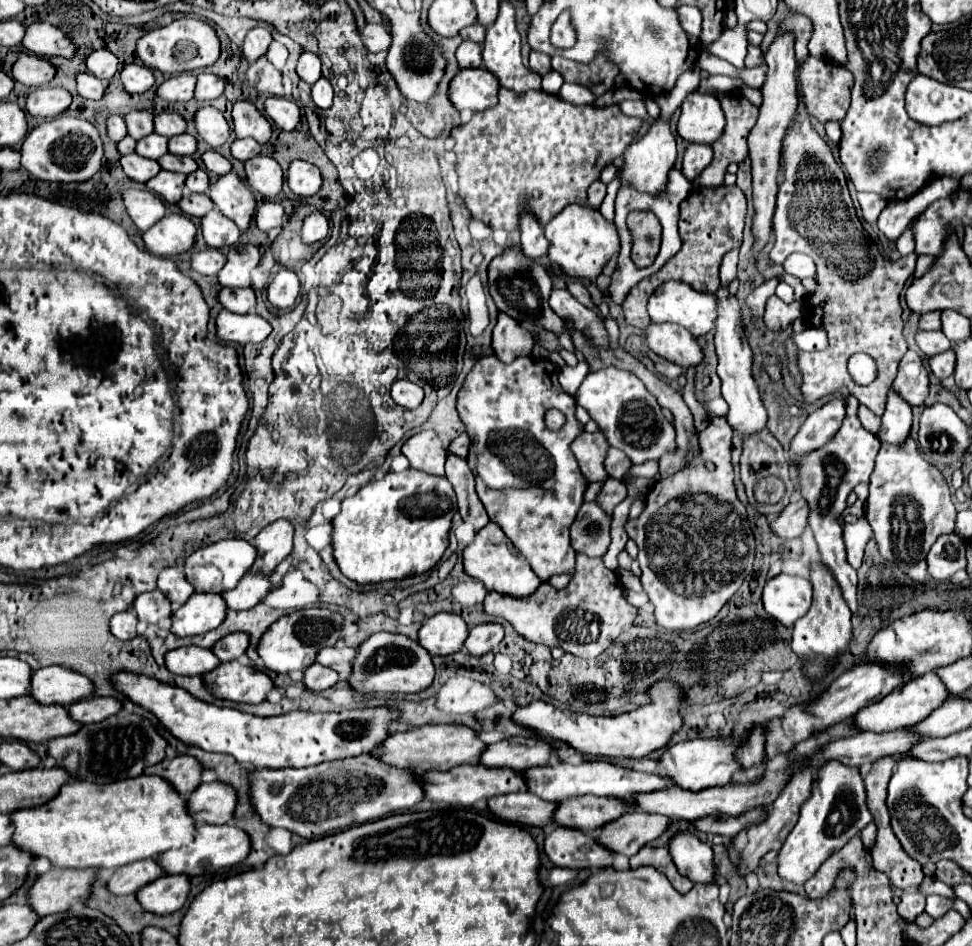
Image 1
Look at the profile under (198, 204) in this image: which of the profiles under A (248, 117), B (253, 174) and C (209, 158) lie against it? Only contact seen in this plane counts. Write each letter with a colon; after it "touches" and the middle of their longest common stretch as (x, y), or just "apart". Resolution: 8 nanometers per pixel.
A: apart
B: apart
C: apart

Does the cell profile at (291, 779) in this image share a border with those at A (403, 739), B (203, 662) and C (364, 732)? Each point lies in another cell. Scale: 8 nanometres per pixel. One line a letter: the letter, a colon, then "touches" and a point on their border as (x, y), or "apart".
A: touches (395, 765)
B: apart
C: touches (314, 764)

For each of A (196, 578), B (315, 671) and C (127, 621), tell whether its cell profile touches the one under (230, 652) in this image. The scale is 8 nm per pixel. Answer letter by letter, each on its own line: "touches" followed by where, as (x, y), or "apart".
A: apart
B: apart
C: apart

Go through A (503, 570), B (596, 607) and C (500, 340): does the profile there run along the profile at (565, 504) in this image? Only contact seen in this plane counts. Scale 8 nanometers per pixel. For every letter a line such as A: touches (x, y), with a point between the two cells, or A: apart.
A: touches (518, 551)
B: touches (575, 564)
C: touches (511, 361)

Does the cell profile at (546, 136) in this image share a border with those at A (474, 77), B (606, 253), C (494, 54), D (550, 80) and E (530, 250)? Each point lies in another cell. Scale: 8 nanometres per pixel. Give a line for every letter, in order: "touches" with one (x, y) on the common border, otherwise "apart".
A: touches (492, 106)
B: touches (563, 209)
C: touches (514, 92)
D: touches (549, 92)
E: touches (531, 214)

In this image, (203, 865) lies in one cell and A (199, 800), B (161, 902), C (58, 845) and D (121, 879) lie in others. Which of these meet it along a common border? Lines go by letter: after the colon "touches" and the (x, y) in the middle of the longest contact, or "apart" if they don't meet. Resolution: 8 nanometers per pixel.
A: touches (214, 824)
B: touches (180, 873)
C: touches (180, 846)
D: touches (161, 865)

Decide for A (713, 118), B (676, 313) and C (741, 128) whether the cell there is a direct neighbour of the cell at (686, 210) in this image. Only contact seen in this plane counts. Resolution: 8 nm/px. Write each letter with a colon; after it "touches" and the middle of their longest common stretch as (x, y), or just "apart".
A: apart
B: touches (669, 281)
C: touches (708, 186)

